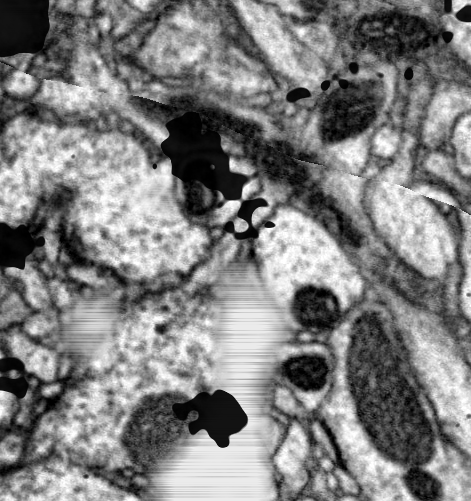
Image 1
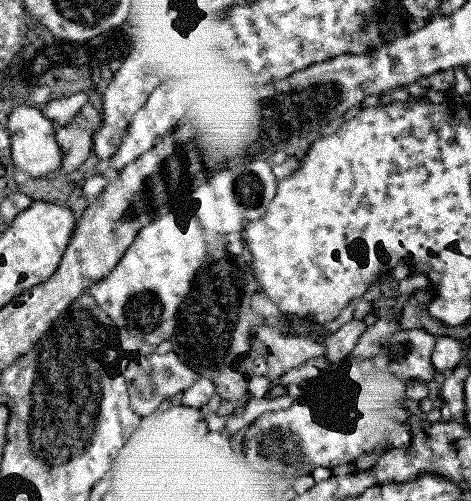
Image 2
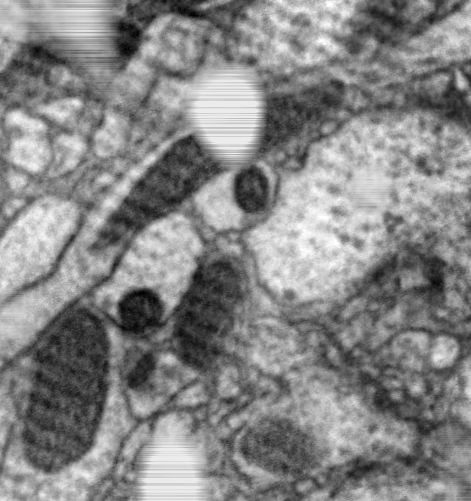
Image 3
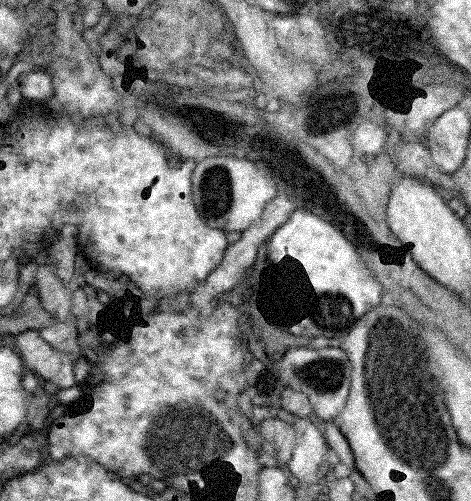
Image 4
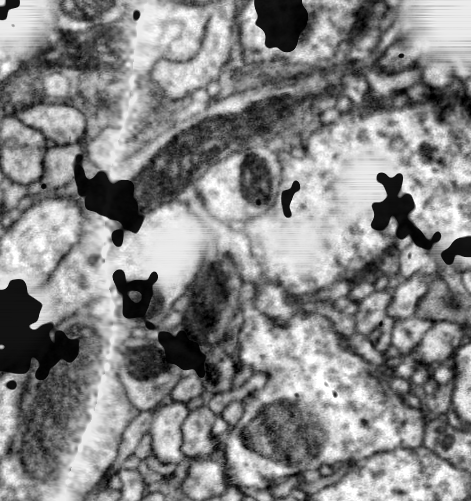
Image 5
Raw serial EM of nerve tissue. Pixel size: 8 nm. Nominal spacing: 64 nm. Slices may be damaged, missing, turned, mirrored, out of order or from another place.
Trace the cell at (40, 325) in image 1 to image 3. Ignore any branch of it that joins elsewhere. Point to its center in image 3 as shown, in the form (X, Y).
(408, 351)

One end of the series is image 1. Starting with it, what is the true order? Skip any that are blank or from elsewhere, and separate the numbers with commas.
1, 4, 5, 3, 2

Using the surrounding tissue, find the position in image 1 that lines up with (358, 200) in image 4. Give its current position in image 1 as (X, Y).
(342, 195)

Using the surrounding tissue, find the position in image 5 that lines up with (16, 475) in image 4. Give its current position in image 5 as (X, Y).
(456, 465)

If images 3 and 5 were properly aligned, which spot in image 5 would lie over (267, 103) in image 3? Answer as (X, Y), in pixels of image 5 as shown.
(269, 93)

